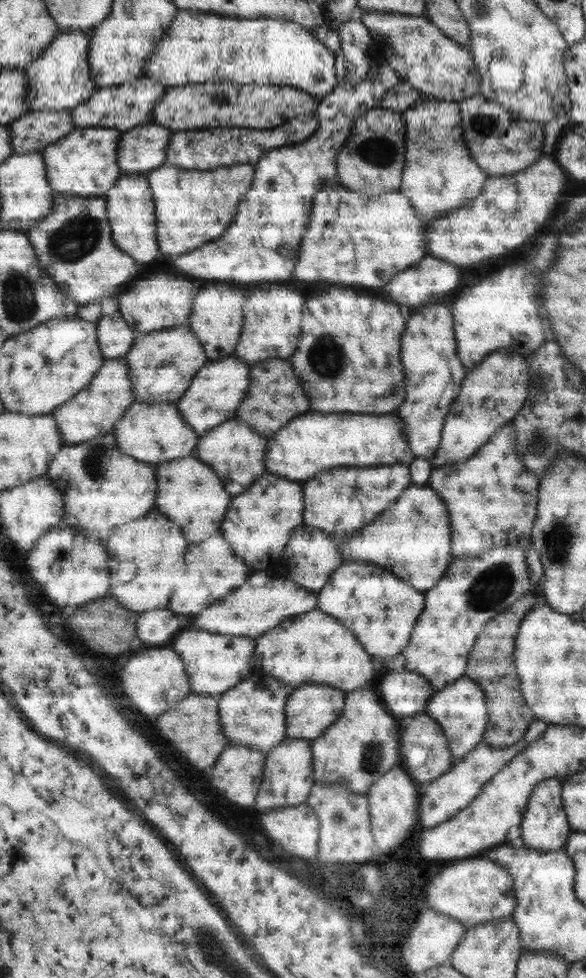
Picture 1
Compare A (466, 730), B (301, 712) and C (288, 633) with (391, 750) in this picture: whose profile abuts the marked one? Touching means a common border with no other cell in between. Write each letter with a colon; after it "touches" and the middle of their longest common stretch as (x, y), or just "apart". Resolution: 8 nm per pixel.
A: apart
B: touches (333, 721)
C: touches (355, 689)

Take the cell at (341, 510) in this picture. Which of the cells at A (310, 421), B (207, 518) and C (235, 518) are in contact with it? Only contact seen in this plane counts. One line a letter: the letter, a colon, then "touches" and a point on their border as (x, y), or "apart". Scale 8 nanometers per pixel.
A: touches (353, 466)
B: apart
C: touches (302, 501)

